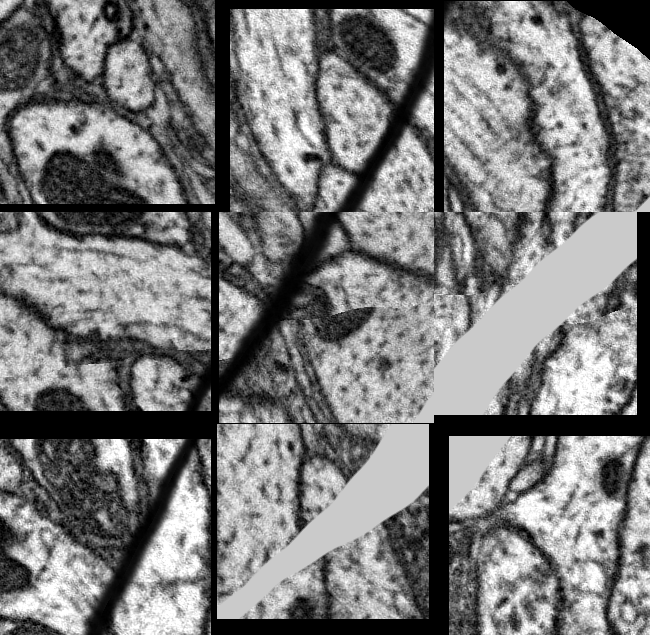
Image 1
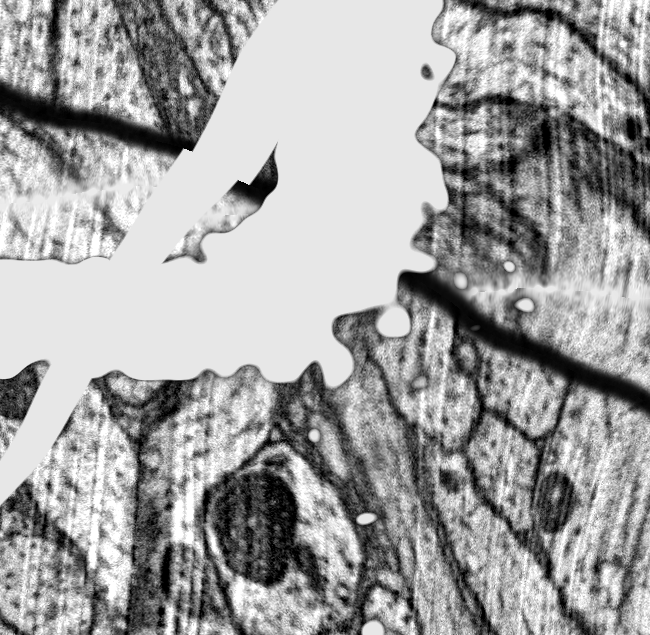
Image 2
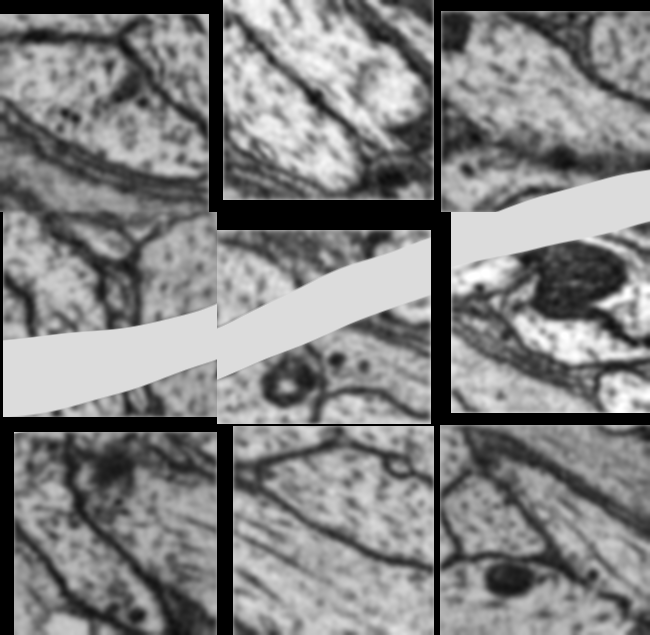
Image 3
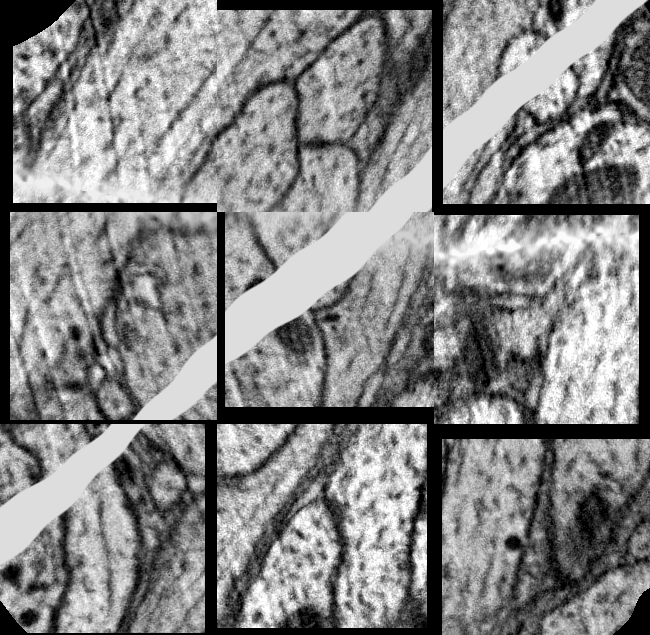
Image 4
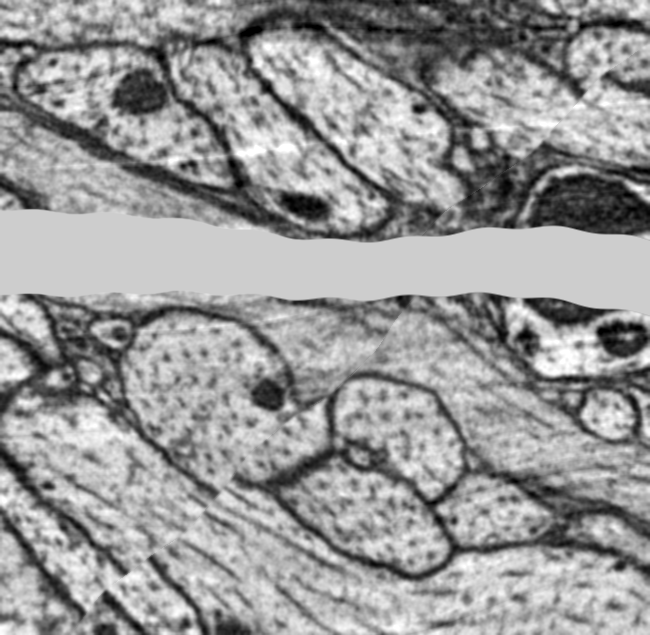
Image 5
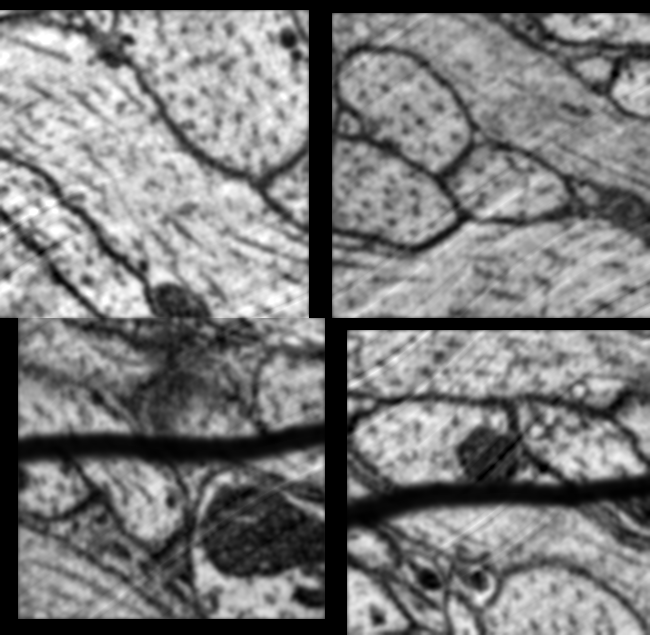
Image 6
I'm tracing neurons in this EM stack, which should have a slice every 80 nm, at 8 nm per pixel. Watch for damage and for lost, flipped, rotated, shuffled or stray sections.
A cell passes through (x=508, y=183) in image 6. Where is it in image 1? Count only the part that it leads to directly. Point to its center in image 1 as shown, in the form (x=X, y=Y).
(x=357, y=113)

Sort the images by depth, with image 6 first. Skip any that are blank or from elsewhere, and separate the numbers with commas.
6, 5, 4, 3, 2, 1

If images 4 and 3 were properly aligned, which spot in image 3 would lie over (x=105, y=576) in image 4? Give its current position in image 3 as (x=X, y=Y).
(x=20, y=230)

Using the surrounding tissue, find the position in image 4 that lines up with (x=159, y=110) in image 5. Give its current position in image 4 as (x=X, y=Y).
(x=312, y=591)

